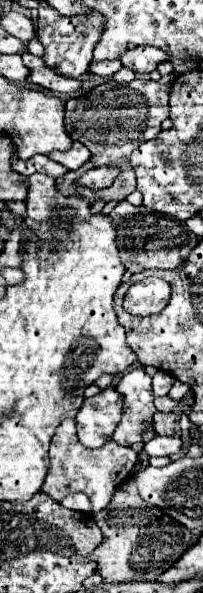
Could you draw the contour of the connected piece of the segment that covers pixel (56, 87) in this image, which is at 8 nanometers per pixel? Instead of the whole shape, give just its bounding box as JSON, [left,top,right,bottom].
[23,53,81,93]

